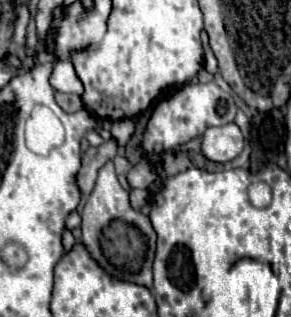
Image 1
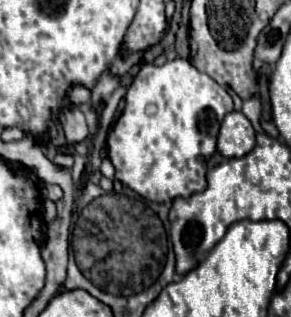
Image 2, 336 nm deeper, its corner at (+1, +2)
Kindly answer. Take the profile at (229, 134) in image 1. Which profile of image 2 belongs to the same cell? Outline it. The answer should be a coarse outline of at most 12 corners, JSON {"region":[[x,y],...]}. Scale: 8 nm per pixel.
{"region":[[241,112],[221,122],[217,152],[243,158],[255,130]]}

